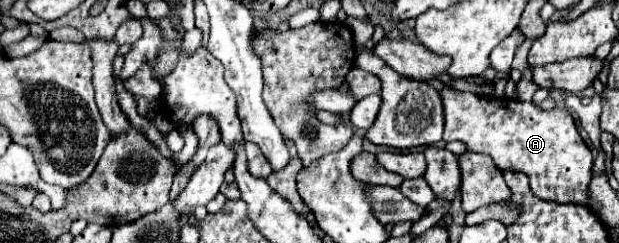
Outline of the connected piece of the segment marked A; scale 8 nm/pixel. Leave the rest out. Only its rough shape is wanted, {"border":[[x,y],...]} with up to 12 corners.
{"border":[[444,89],[446,143],[588,205],[594,159],[564,105]]}

